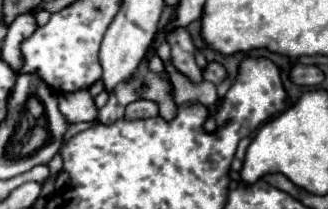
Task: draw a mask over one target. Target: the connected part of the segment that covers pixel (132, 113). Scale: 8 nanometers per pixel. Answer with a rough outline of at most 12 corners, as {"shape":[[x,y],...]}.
{"shape":[[135,101],[125,119],[149,119],[159,115],[153,101]]}

